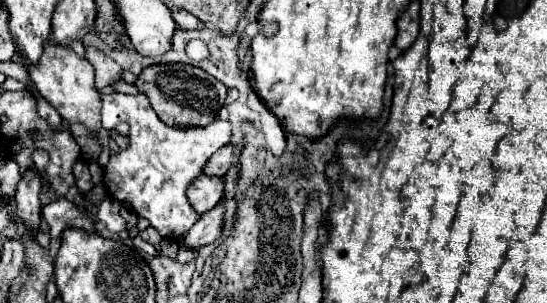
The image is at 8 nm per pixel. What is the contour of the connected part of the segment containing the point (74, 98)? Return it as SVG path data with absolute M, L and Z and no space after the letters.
M46 42L46 50L42 52L42 58L38 60L38 66L30 66L22 54L16 54L18 62L26 66L28 76L36 90L58 110L58 114L68 120L70 124L84 124L94 134L102 128L100 124L100 94L94 86L94 70L86 58L80 58L70 48L54 46L54 42Z

